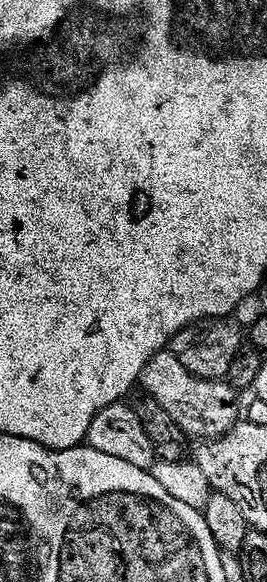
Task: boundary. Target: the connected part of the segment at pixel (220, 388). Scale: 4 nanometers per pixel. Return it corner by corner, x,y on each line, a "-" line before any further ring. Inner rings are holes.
170,351
157,352
146,364
140,381
144,391
168,412
172,422
195,440
219,439
240,420
240,406
225,379
205,380
194,376
174,357

